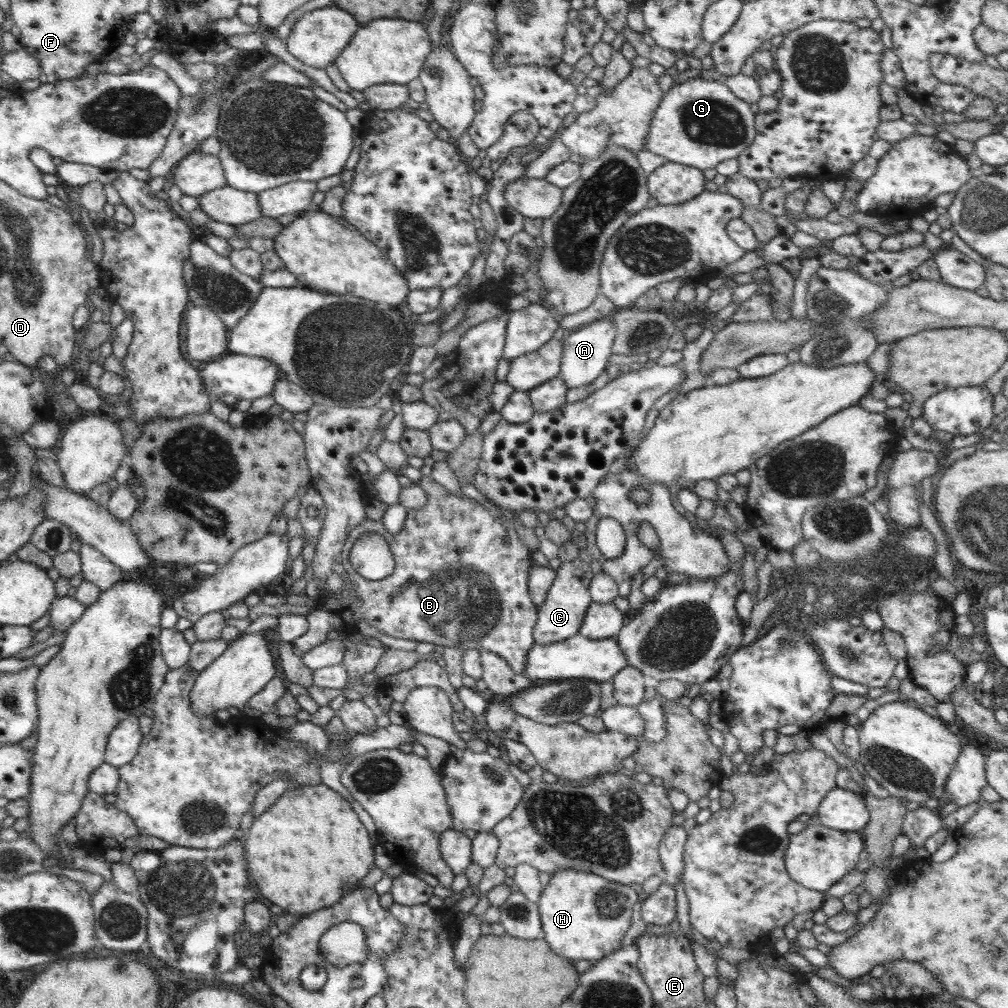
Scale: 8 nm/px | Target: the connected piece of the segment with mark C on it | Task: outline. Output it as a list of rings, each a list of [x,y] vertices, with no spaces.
[[[580,558],[560,564],[555,579],[548,589],[546,599],[537,610],[538,620],[533,628],[536,643],[555,643],[580,632],[584,616],[593,602],[589,594],[589,584],[593,575],[589,563]]]

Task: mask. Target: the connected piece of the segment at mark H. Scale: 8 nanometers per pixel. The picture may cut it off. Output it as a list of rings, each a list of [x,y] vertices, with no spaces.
[[[572,868],[557,870],[551,874],[549,883],[543,887],[537,902],[541,916],[543,939],[558,956],[572,962],[587,960],[596,962],[621,949],[621,942],[630,928],[633,905],[638,894],[630,885],[606,880],[592,872],[580,872]]]

